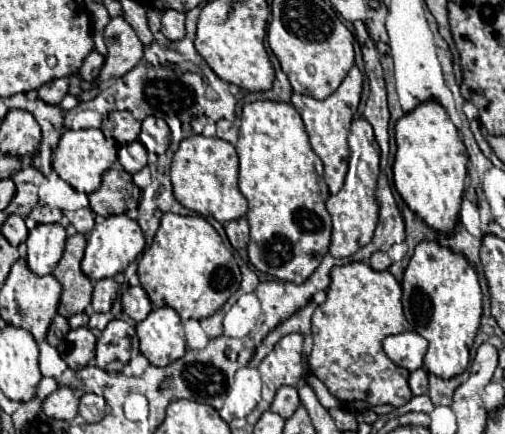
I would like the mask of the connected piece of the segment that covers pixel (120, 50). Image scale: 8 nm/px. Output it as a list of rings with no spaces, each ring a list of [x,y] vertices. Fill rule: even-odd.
[[[116,16],[108,22],[108,26],[104,30],[104,40],[106,40],[106,48],[108,48],[104,68],[102,68],[98,80],[94,80],[94,82],[81,80],[82,90],[90,90],[94,84],[124,76],[140,62],[140,58],[144,54],[144,46],[138,40],[134,28],[122,16]]]

